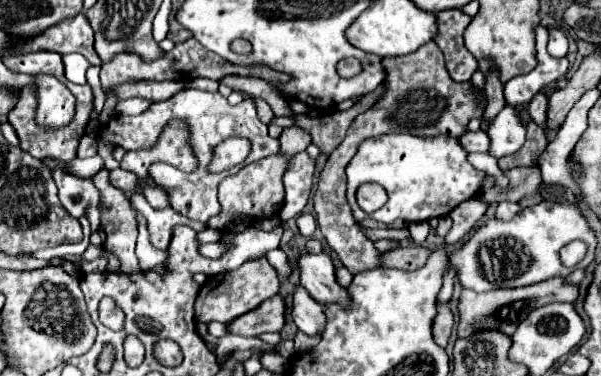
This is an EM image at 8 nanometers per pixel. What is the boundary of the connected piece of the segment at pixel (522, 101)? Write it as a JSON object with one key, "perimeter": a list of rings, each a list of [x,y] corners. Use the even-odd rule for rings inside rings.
{"perimeter":[[[537,26],[535,32],[537,32],[537,66],[529,74],[511,78],[505,84],[505,100],[509,106],[515,108],[527,106],[537,92],[555,84],[567,72],[567,58],[553,58],[547,52],[549,30],[545,26]]]}

